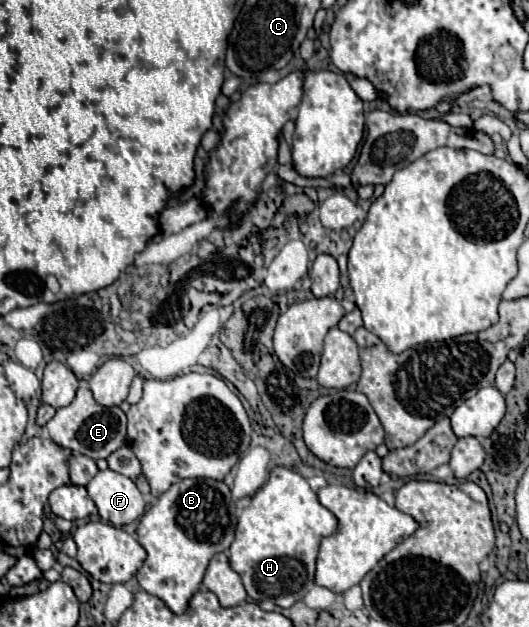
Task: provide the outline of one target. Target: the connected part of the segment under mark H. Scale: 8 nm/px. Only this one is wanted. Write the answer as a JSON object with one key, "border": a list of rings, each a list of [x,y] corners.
{"border":[[[276,466],[238,520],[236,538],[230,546],[230,566],[240,574],[252,600],[270,600],[280,608],[290,608],[314,586],[320,540],[336,530],[336,516],[318,502],[306,478],[290,468]]]}

